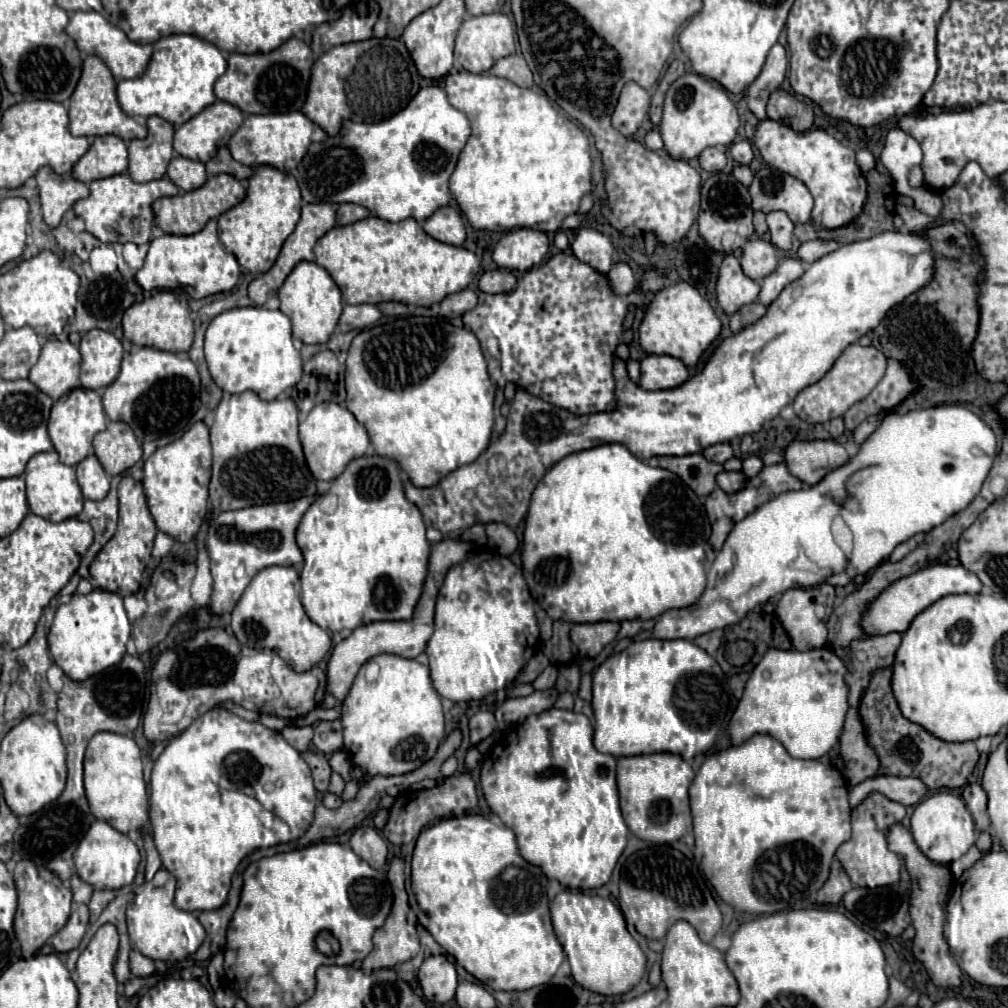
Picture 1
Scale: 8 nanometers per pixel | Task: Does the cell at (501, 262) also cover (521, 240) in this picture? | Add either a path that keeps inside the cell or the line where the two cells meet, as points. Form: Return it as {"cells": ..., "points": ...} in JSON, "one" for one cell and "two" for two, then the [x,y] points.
{"cells":"one","points":[[513,261]]}

